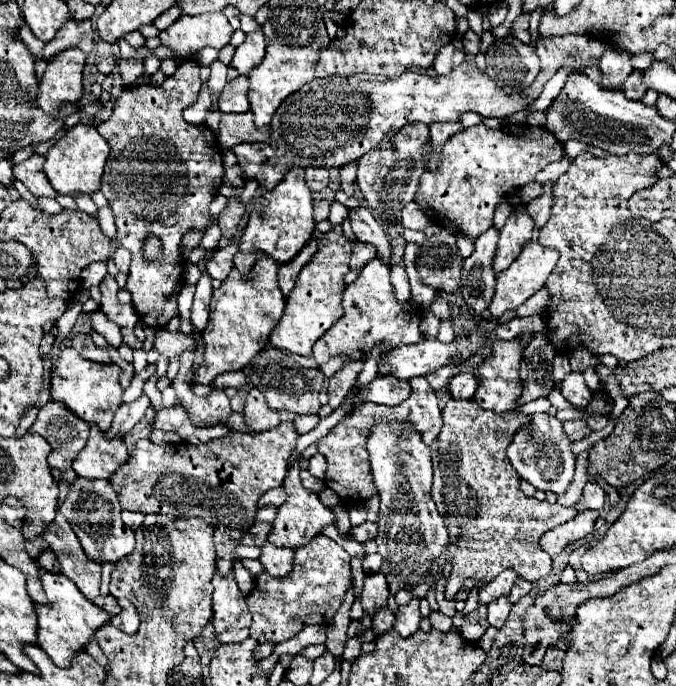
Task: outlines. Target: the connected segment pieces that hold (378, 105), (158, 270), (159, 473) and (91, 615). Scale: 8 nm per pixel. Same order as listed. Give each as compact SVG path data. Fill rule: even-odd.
M454 40L456 50L465 54L463 64L453 68L447 76L425 76L425 74L413 74L405 72L399 78L389 80L363 80L359 76L329 76L329 78L315 78L309 84L303 84L299 92L293 92L283 100L283 104L277 108L271 120L271 138L261 144L237 144L223 150L235 152L245 178L257 178L263 180L265 188L275 188L275 184L283 178L283 170L293 166L317 166L317 168L339 168L343 164L349 164L353 160L359 160L365 152L381 144L383 140L389 140L403 124L407 122L455 122L461 112L479 112L487 118L505 118L511 116L523 108L527 108L533 102L533 96L511 96L505 94L501 88L495 86L495 82L477 68L475 56L467 54L461 40Z
M189 60L187 64L181 64L175 74L167 76L163 84L155 86L155 84L141 84L141 86L131 86L131 88L125 88L123 94L115 100L115 106L113 106L113 114L107 122L103 122L101 126L97 126L99 134L109 142L111 146L111 154L109 154L109 160L105 164L105 172L103 172L103 180L101 180L101 192L105 194L105 198L109 200L111 208L113 208L113 214L115 214L115 224L117 224L117 244L119 246L125 246L129 252L131 252L131 268L129 268L129 274L127 274L127 284L125 284L125 290L129 290L131 294L131 302L133 302L133 308L137 310L139 314L139 320L151 328L161 328L165 326L175 314L177 314L177 300L167 300L165 296L171 294L179 282L183 282L183 256L181 256L181 250L179 250L179 244L181 244L181 238L187 230L191 228L197 228L197 230L205 230L207 224L209 224L209 204L211 204L211 198L217 194L219 186L223 184L223 164L221 164L221 148L213 136L213 132L207 128L207 126L193 126L193 124L187 124L183 120L183 110L189 108L191 104L195 104L197 96L199 96L199 90L201 90L201 82L199 82L199 64ZM149 234L155 234L161 238L163 242L163 258L161 262L157 264L145 264L145 260L141 258L141 240Z
M281 422L277 428L267 432L239 432L229 430L227 436L209 440L205 444L193 446L193 444L169 444L169 446L157 446L151 440L139 440L131 458L119 468L115 474L111 474L109 482L113 490L119 496L123 510L133 510L141 514L167 514L167 516L203 516L209 520L215 528L215 532L235 532L227 536L227 546L221 546L221 566L219 568L231 568L237 558L233 558L233 546L237 544L237 538L253 524L255 506L263 492L281 486L289 458L297 446L299 434L293 426L293 422Z
M39 566L39 578L43 584L43 590L47 594L49 604L35 604L37 614L37 636L39 646L45 650L45 654L59 666L67 668L69 660L75 652L83 650L89 638L109 622L109 614L103 612L99 606L95 606L91 600L87 600L79 588L75 588L73 580L69 580L63 572L53 574Z

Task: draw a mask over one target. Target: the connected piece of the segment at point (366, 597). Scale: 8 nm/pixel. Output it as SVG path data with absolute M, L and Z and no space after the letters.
M383 572L367 574L363 592L361 592L363 610L367 610L369 614L375 614L375 608L379 608L379 604L387 604L387 596L389 596L389 584L385 574Z

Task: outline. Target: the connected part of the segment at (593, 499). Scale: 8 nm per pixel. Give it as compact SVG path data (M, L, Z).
M587 482L583 488L583 494L579 502L575 504L579 510L581 508L591 508L591 510L601 510L605 504L605 490L597 482Z

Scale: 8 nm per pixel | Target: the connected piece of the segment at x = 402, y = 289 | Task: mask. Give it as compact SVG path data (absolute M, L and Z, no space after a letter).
M403 264L391 268L391 284L395 288L395 298L399 298L401 302L403 300L407 302L411 298L411 294L409 294L409 280L407 280L407 274L405 274Z

